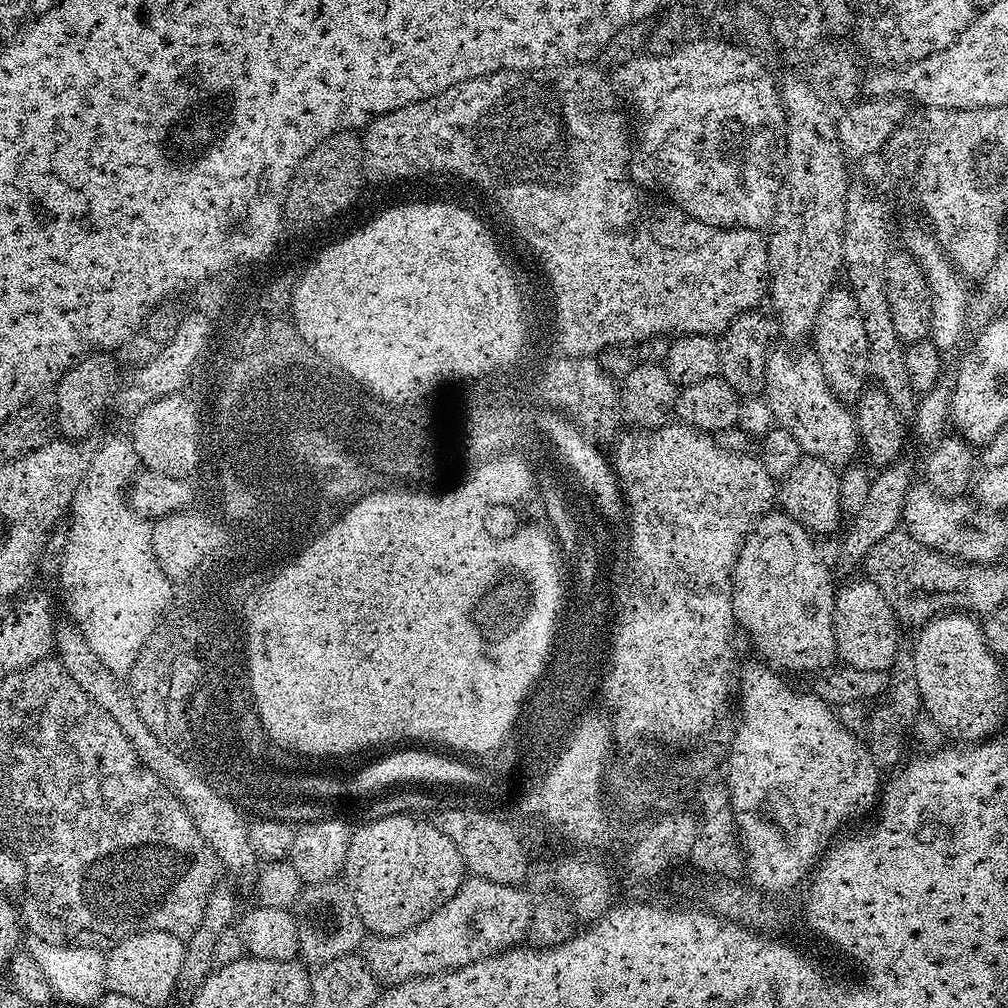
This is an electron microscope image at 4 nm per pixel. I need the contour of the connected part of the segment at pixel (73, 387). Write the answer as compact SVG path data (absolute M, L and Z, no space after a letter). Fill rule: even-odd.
M108 350L89 352L88 355L77 360L72 367L67 368L60 381L54 385L54 393L56 392L54 424L63 439L87 441L87 436L99 426L100 419L103 418L104 411L108 408L108 400L110 404L114 389L118 384L116 360L112 356L115 355Z

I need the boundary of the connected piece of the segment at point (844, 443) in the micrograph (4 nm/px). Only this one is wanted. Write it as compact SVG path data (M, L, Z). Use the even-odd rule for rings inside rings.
M784 346L788 348L773 347L768 353L766 362L766 382L762 396L767 400L770 410L773 412L775 423L779 427L790 430L794 439L798 442L801 453L805 456L817 456L819 460L825 460L833 468L840 470L851 465L852 460L861 451L860 431L856 428L856 418L853 409L845 401L839 400L830 390L830 382L826 380L826 374L822 372L822 362L818 354L808 346Z

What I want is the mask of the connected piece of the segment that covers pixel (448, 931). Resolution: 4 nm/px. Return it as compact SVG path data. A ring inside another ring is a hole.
M469 875L454 898L450 898L446 906L434 910L430 918L418 922L418 926L393 936L365 935L359 955L384 986L470 966L470 962L504 952L527 937L534 900L524 890L514 884L490 882L481 876Z

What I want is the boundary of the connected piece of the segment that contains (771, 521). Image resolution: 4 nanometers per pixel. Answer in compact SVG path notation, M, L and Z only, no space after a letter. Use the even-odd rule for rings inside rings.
M769 510L756 521L744 539L736 563L736 575L732 577L732 601L737 625L750 634L753 649L757 653L760 651L769 665L785 673L819 674L833 667L838 660L834 638L834 602L838 584L832 581L832 572L824 565L812 540L815 540L813 533L803 528L794 517L782 510Z

